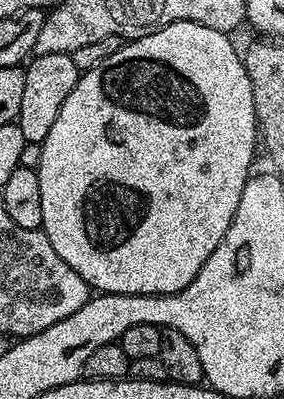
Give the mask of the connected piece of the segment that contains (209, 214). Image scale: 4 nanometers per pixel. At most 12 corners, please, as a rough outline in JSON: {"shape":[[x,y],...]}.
{"shape":[[227,33],[81,73],[41,231],[105,294],[184,290],[260,135]]}

